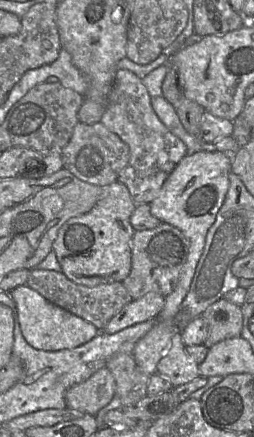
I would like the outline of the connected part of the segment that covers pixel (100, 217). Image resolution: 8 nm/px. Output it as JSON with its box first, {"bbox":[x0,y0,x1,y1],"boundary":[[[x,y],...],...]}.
{"bbox":[53,182,136,287],"boundary":[[[114,182],[102,188],[101,199],[86,214],[66,221],[53,242],[62,273],[72,282],[88,287],[123,282],[131,271],[131,241],[135,230],[130,217],[136,207],[128,188]]]}

